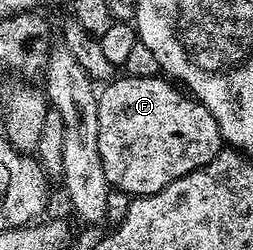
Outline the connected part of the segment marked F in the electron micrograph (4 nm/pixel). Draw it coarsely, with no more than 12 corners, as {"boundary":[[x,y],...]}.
{"boundary":[[169,78],[101,88],[111,188],[155,195],[224,140]]}

